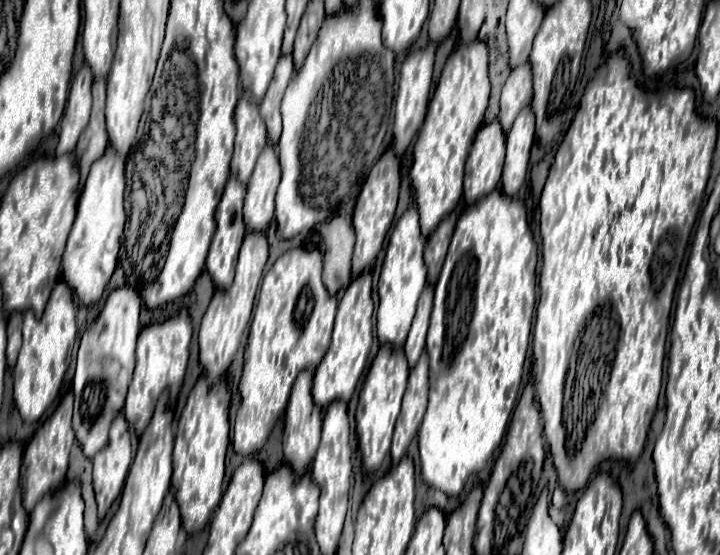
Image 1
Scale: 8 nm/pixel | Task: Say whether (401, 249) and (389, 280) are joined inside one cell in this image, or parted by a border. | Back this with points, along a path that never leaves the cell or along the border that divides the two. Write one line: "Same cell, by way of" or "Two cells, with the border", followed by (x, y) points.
Same cell, by way of (396, 265)

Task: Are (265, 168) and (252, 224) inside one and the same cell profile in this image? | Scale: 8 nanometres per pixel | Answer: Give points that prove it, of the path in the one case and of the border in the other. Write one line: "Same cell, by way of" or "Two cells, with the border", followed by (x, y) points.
Same cell, by way of (264, 186)

